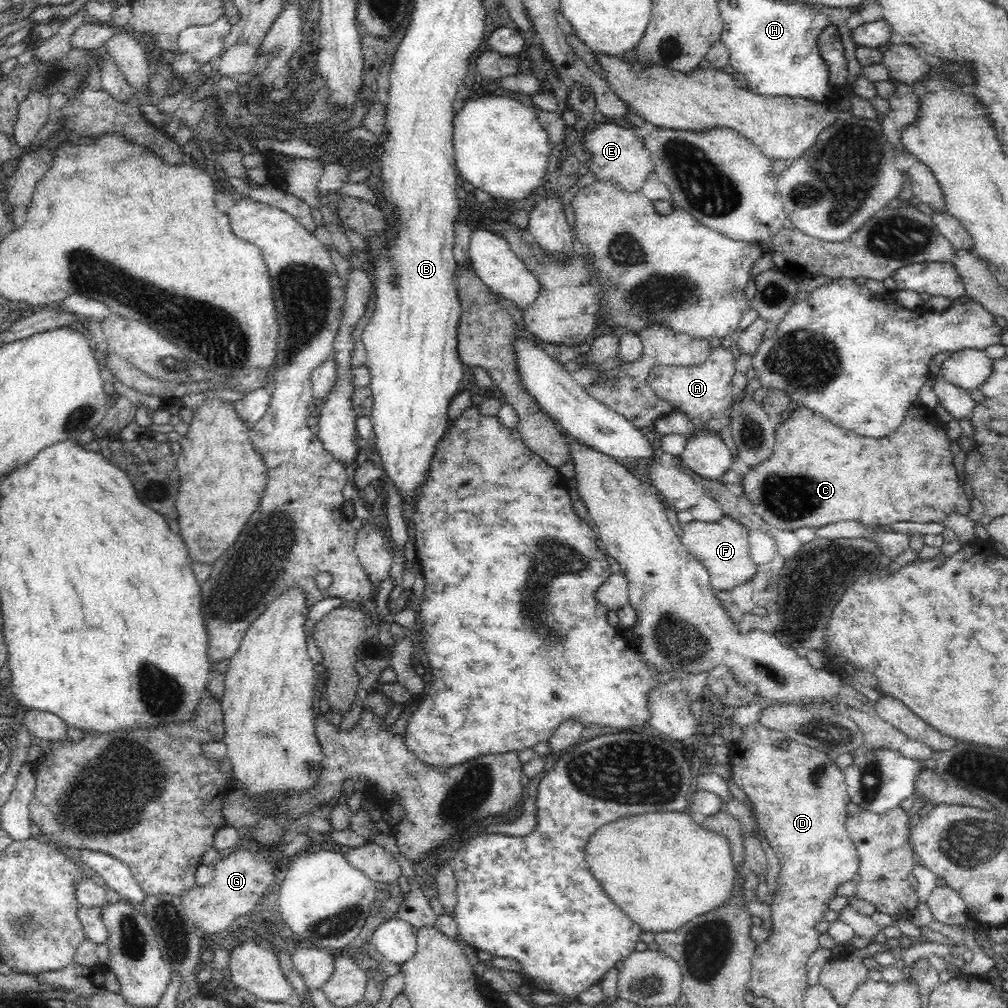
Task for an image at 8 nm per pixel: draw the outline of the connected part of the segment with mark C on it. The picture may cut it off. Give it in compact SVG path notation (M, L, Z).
M921 404L906 413L896 432L879 439L850 434L850 431L834 426L831 420L806 407L791 408L780 426L776 427L772 456L752 467L743 476L741 486L745 498L753 505L756 514L764 519L767 529L820 528L850 520L870 528L894 522L942 524L951 514L967 515L970 512L970 498L962 489L962 481L954 467L951 445L944 421L936 420L934 410L932 412Z

